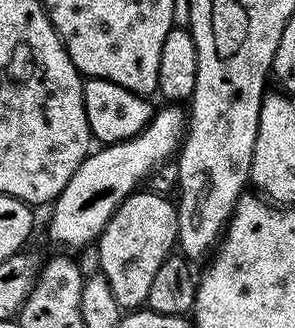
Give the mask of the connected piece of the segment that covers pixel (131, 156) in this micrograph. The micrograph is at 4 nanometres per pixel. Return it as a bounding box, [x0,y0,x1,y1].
[48,107,186,251]

